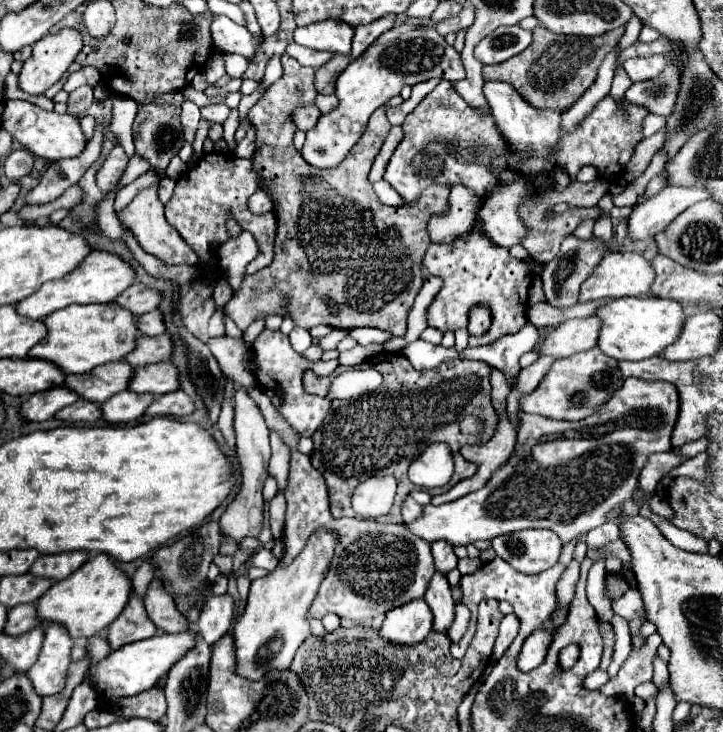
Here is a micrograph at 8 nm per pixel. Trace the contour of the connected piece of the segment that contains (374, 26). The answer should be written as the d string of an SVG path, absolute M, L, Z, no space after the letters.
M389 14L385 18L379 18L377 22L365 24L355 28L355 36L353 36L353 48L351 48L351 58L359 58L385 30L395 26L395 14Z

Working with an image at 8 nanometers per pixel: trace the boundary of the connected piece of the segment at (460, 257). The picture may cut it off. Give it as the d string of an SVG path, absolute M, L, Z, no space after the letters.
M475 214L473 220L473 230L469 230L467 234L459 236L457 240L453 240L451 246L429 246L423 258L423 264L427 268L429 276L439 276L443 280L441 290L437 292L437 296L433 298L433 302L427 308L427 324L433 328L439 328L441 332L457 332L457 330L465 330L467 328L467 314L469 308L475 304L485 304L491 308L493 312L493 324L491 328L483 334L483 336L471 336L469 346L483 346L489 342L495 342L497 338L505 336L505 334L513 334L517 330L521 330L521 326L527 322L527 302L529 302L529 286L531 286L531 270L525 262L513 258L509 254L507 248L493 244L481 230L481 222L479 222L479 214Z

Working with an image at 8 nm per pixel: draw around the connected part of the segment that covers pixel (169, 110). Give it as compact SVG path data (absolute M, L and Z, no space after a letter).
M143 106L133 124L135 152L147 158L151 168L155 168L161 178L165 176L169 160L185 142L179 114L181 108L175 106Z

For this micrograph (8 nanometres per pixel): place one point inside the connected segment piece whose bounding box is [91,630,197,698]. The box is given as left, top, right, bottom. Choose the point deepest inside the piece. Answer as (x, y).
(137, 667)

